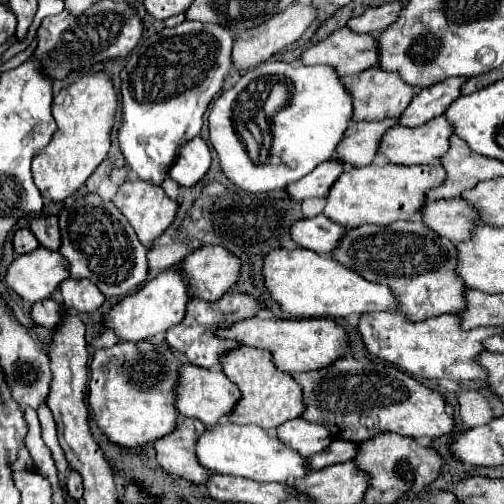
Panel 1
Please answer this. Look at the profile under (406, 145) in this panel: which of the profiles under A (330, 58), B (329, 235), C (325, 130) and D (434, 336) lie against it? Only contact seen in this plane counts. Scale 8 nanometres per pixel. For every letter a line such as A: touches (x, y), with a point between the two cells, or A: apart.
A: apart
B: apart
C: apart
D: apart

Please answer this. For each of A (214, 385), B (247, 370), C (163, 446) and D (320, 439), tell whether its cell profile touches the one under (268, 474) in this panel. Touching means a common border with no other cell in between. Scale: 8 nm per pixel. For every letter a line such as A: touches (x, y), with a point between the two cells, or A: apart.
A: touches (213, 424)
B: touches (247, 423)
C: touches (194, 451)
D: touches (290, 447)

